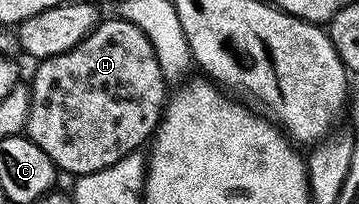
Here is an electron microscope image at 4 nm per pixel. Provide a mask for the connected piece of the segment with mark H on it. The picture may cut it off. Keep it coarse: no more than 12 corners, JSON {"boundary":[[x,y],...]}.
{"boundary":[[104,17],[42,59],[25,136],[70,176],[148,145],[169,84]]}

